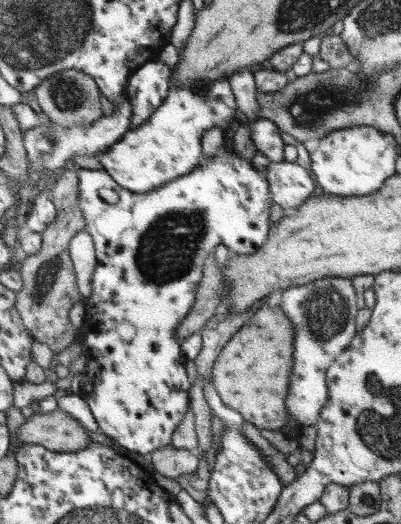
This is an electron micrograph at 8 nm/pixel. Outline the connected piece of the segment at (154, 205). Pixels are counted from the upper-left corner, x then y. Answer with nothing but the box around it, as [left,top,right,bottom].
[79,140,274,457]

